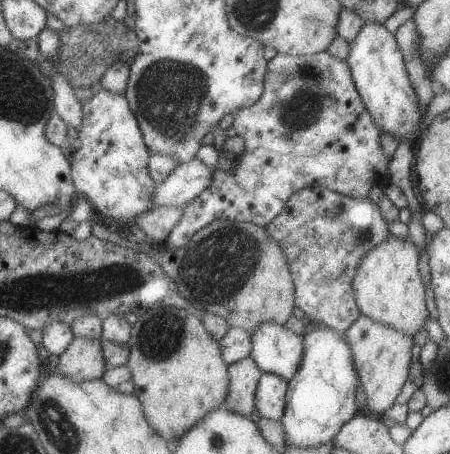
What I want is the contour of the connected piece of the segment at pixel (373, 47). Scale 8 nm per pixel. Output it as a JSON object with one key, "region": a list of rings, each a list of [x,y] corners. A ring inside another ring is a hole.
{"region":[[[364,22],[360,33],[349,45],[350,55],[348,55],[347,63],[352,79],[366,109],[372,116],[374,125],[382,131],[381,135],[390,133],[398,143],[406,141],[412,147],[414,140],[420,135],[424,113],[420,111],[418,95],[410,83],[395,34],[388,31],[384,24]]]}

